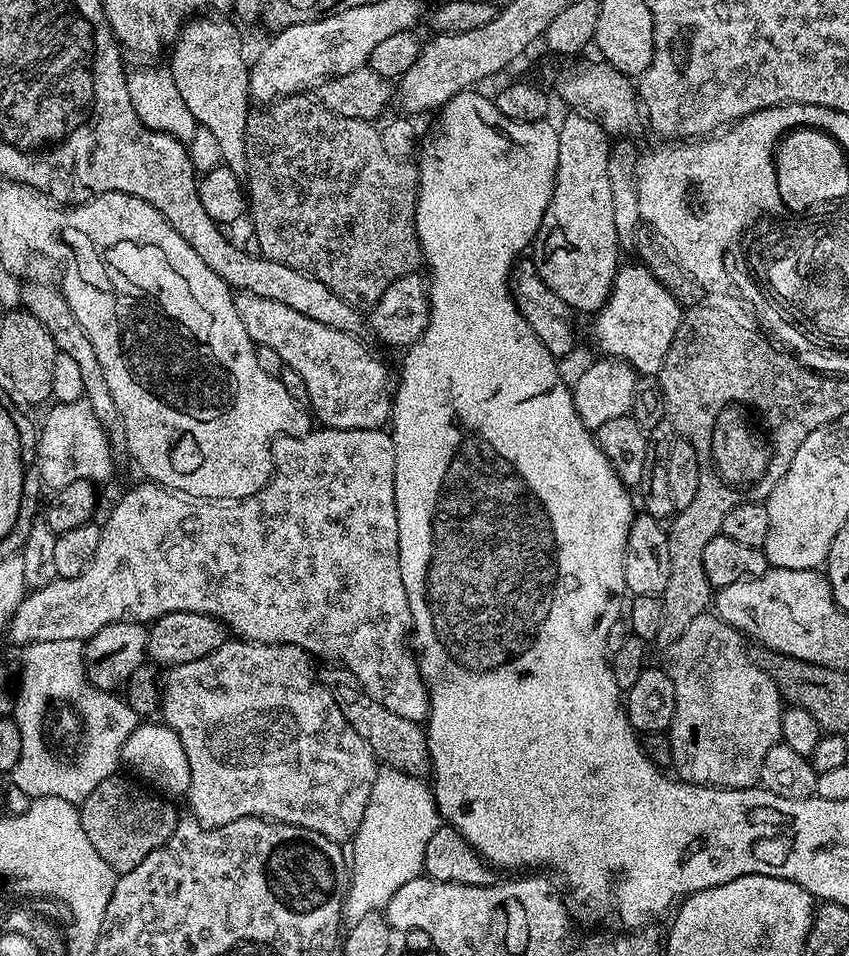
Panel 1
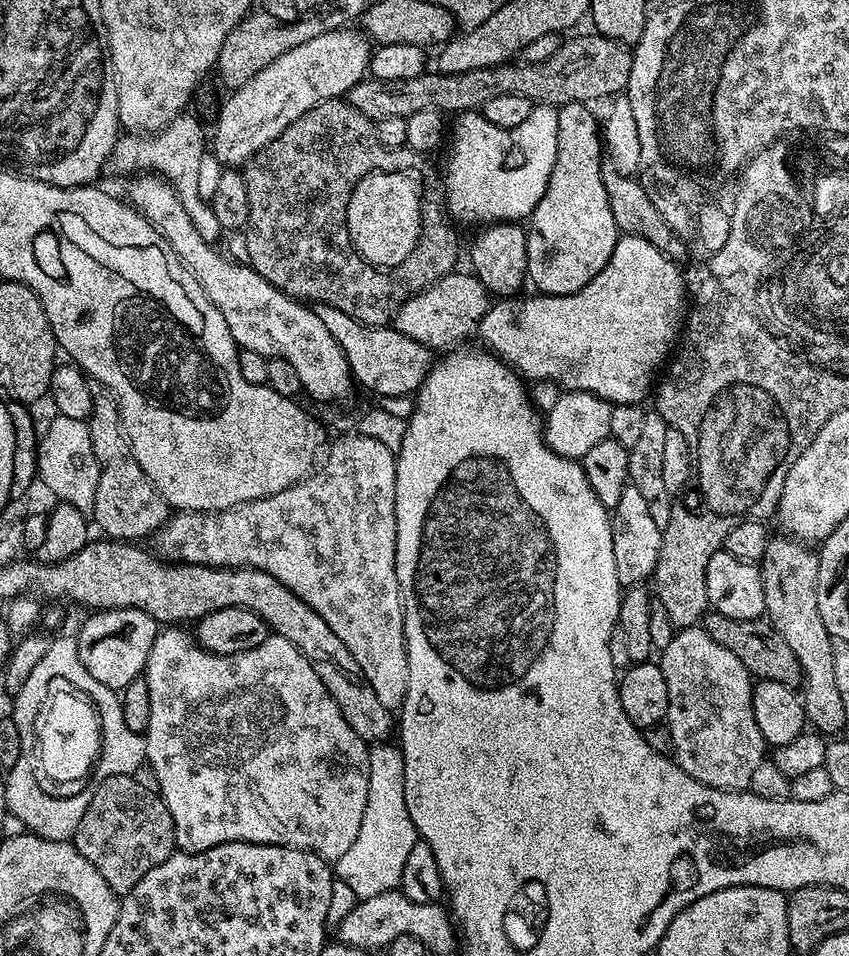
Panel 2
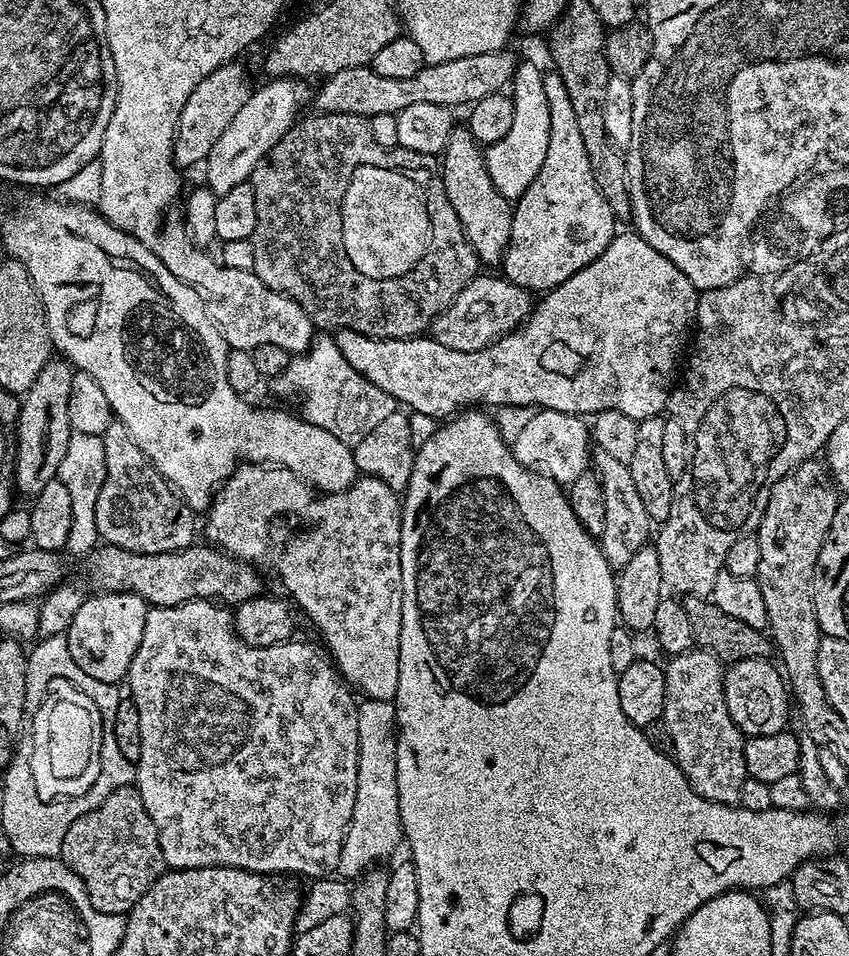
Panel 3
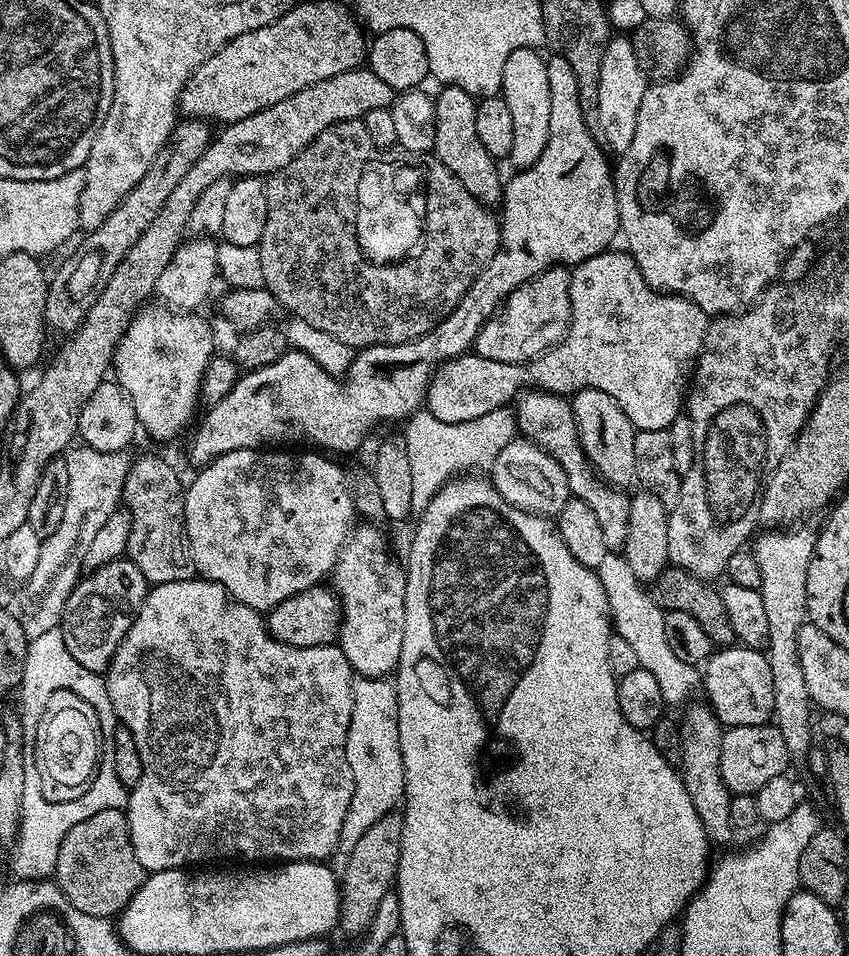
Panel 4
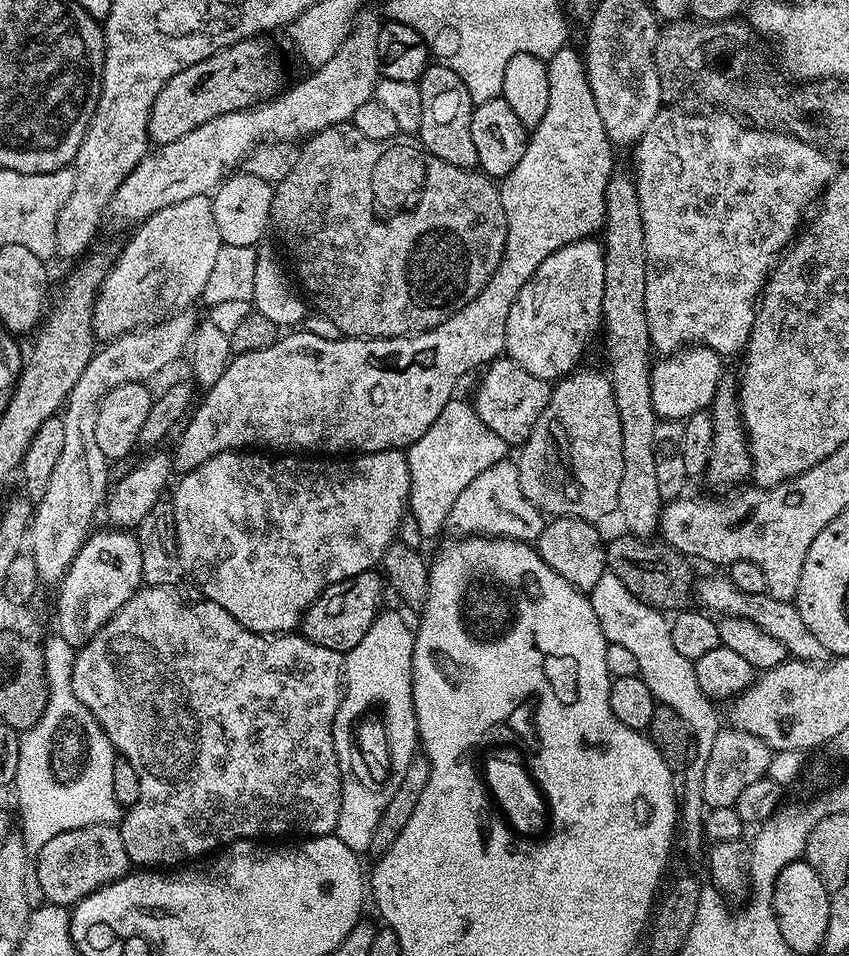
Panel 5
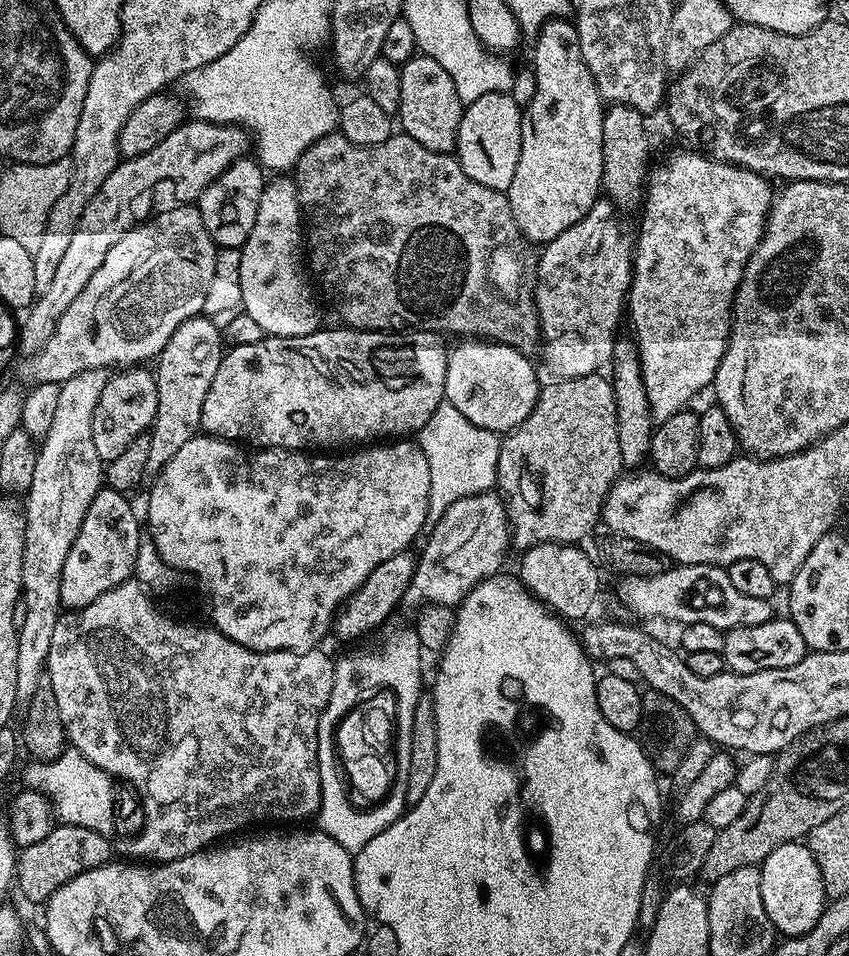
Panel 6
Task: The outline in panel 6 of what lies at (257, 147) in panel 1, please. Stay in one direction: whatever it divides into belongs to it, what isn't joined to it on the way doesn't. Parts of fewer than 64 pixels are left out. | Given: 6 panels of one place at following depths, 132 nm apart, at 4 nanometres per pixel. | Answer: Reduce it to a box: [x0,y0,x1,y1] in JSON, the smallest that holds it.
[294,130,541,353]

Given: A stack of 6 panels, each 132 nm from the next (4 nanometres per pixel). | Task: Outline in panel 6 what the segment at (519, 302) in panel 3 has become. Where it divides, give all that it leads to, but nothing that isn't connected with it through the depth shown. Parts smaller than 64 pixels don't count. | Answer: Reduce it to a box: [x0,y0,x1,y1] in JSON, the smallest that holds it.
[536,199,634,380]

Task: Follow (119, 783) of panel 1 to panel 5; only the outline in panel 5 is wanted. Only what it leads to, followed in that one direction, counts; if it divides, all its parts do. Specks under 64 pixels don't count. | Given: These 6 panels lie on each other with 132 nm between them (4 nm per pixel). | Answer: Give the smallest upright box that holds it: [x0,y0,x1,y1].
[34,824,130,906]

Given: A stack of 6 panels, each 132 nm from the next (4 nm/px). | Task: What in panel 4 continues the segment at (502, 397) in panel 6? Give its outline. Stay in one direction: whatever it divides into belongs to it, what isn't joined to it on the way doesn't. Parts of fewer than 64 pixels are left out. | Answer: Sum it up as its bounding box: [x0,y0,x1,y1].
[514,390,630,550]

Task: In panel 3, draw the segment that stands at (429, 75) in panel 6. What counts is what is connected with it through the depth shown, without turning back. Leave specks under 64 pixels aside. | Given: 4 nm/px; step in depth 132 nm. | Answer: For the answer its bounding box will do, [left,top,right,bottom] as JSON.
[438,127,514,265]

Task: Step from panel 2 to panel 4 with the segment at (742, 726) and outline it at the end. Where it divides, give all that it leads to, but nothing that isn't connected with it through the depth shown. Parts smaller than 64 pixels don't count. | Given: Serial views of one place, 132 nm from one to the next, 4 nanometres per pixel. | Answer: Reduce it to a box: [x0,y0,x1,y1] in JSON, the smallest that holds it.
[679,703,734,841]

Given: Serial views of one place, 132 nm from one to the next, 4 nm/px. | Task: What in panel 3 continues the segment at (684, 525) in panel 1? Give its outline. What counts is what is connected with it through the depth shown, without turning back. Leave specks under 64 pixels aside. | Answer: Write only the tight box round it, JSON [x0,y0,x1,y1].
[654,518,734,597]

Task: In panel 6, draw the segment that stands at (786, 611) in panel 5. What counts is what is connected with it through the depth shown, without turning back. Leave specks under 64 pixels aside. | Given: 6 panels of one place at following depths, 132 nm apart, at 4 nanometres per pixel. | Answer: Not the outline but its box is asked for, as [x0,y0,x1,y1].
[616,564,774,630]

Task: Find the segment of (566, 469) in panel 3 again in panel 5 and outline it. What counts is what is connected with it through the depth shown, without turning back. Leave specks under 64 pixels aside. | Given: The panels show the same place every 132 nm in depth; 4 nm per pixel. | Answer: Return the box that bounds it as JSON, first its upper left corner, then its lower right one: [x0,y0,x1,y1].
[447,458,546,542]

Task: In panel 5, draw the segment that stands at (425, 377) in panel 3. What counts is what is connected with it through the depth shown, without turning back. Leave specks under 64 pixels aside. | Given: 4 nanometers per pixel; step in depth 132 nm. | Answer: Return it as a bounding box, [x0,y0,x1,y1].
[650,346,724,421]

